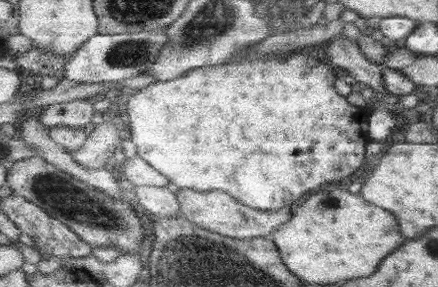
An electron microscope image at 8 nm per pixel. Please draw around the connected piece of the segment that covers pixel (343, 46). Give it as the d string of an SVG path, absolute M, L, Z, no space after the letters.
M339 38L328 44L324 43L328 64L347 70L356 81L371 87L377 95L390 93L384 84L385 67L371 62L357 42L348 38Z

